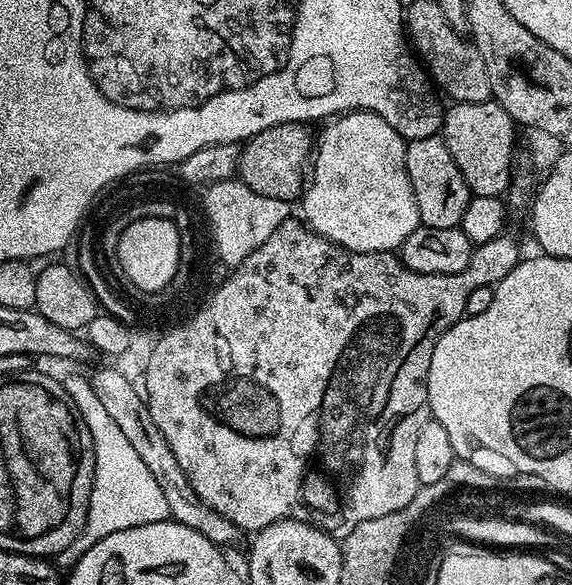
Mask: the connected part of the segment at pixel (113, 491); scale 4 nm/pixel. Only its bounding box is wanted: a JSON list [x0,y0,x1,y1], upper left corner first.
[62,373,169,559]

